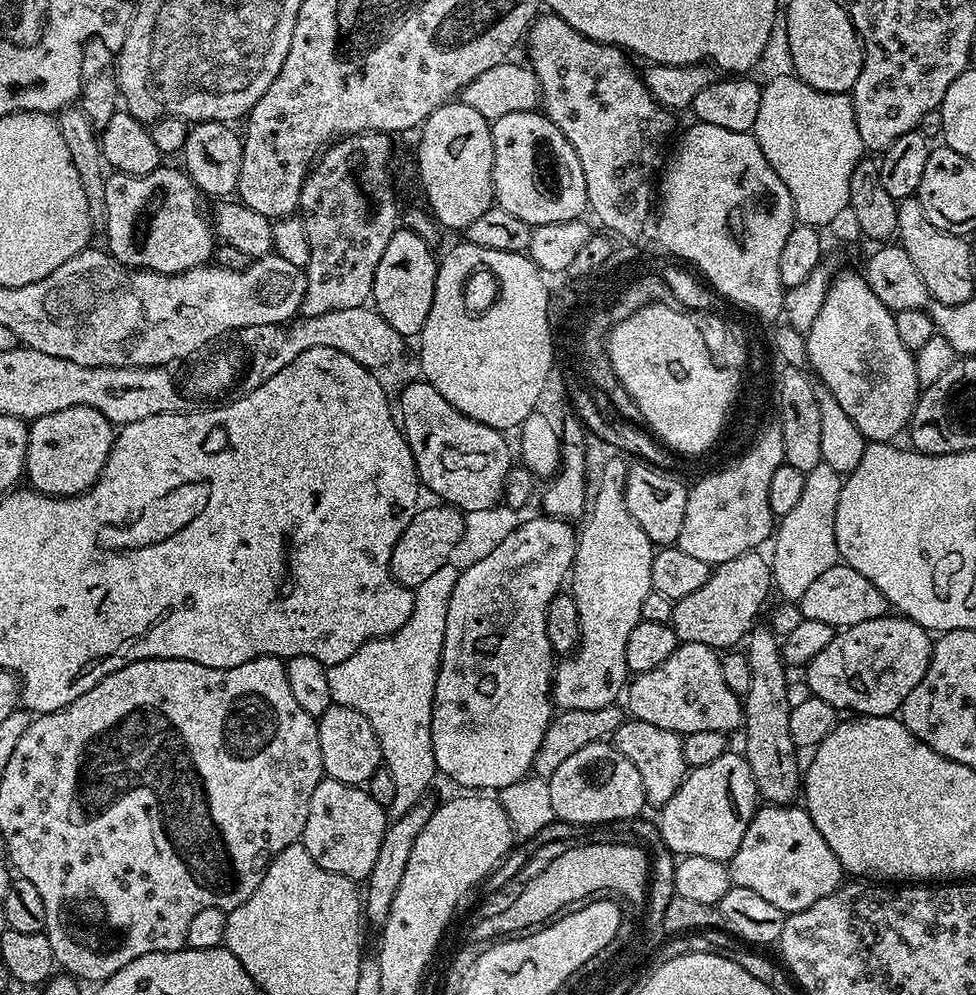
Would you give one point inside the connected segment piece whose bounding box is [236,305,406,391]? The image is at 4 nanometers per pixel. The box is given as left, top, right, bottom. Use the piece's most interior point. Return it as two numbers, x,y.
361,332

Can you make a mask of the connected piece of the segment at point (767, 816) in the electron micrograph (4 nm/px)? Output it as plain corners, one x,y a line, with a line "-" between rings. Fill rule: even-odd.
792,804
757,807
746,834
742,834
742,846
738,846
727,865
735,887
754,890
754,894
766,898
785,914
814,906
818,898
826,898
826,894
839,888
846,876
834,850
818,834
808,809

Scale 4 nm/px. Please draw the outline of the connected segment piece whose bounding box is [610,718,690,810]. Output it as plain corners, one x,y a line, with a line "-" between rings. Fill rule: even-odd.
628,718
618,726
610,740
619,752
626,754
626,758
634,762
634,770
638,770
642,778
645,801
651,807
653,804
653,809
663,808
666,802
670,802
670,798
674,798
678,786
682,786
690,771
684,757
684,736
681,733
662,730
662,726
650,726
650,722

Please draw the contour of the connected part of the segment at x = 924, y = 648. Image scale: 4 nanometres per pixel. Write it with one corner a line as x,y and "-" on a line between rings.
889,614
870,618
870,622
858,622
858,626
837,631
836,637
806,665
806,681
813,696
822,698
822,702
830,702
838,710
848,714
861,716
891,716
899,713
906,702
906,694
922,682
926,670
930,666
934,640
929,629
918,626
918,622
909,620
907,616

